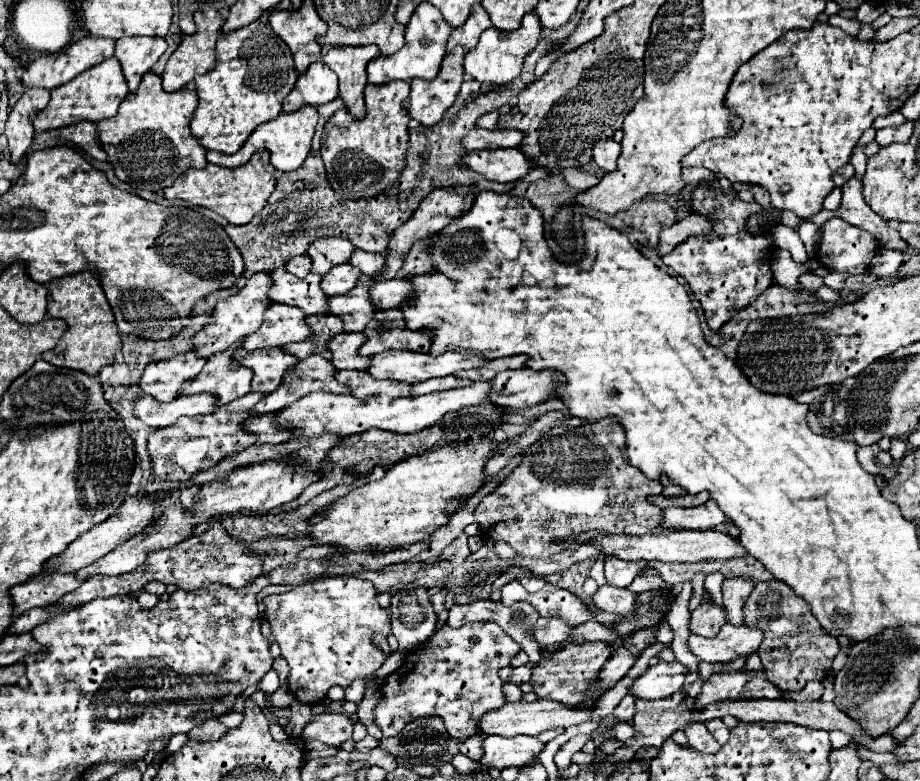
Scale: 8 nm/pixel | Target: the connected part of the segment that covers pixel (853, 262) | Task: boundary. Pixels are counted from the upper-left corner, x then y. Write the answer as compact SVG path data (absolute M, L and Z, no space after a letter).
M831 218L823 224L819 260L837 272L863 274L867 272L879 242L869 232L847 224L841 218Z

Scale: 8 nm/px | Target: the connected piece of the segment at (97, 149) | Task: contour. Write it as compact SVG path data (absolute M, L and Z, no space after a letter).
M85 120L85 122L71 124L67 128L61 128L59 138L77 144L83 152L87 152L95 160L107 160L107 154L101 148L101 142L99 142L99 136L97 136L97 126L93 122Z

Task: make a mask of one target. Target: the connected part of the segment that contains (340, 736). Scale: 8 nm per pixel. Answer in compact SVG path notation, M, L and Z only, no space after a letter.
M325 712L325 714L313 716L307 722L307 726L303 728L303 738L319 740L329 746L341 746L351 738L351 732L353 732L353 722L349 716Z

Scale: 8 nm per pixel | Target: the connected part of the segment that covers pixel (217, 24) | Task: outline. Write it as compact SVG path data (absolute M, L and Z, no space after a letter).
M197 10L195 12L197 32L191 36L183 36L181 44L177 46L177 50L171 54L171 58L165 64L165 72L161 76L165 92L177 92L177 90L185 88L197 74L205 74L215 68L215 42L219 38L223 22L225 20L223 20L221 12L217 12L217 10Z

